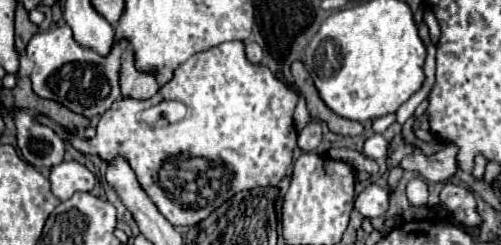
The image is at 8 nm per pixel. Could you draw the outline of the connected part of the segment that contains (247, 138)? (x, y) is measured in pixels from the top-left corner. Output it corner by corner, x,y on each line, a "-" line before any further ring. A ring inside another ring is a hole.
224,42
188,58
154,98
146,102
134,98
116,100
102,114
96,138
92,140
64,132
46,116
38,116
38,122
54,128
84,154
98,154
104,160
110,158
110,154
126,154
142,188
148,192
148,180
152,180
166,196
164,206
160,206
158,196
152,198
158,202
158,210
162,210
170,222
196,226
236,192
256,186
276,186
286,176
296,148
296,128
292,120
296,102
298,96
290,92
284,82
276,80
266,66
248,62
242,42
-
156,102
180,102
186,108
182,118
172,124
144,124
140,120
142,110
-
194,158
202,158
202,164
194,166
-
162,186
186,190
186,202
178,202
178,198

